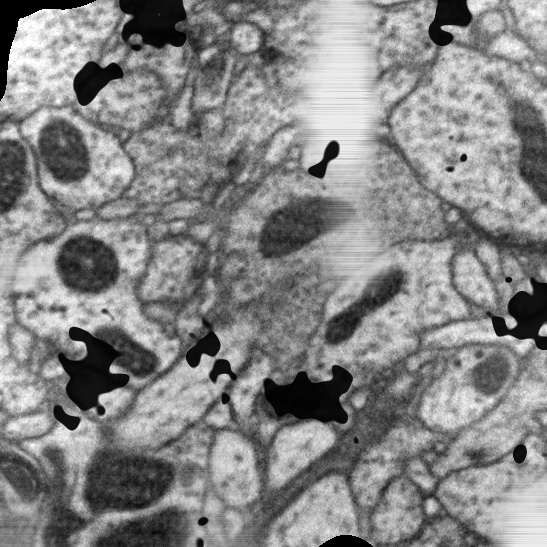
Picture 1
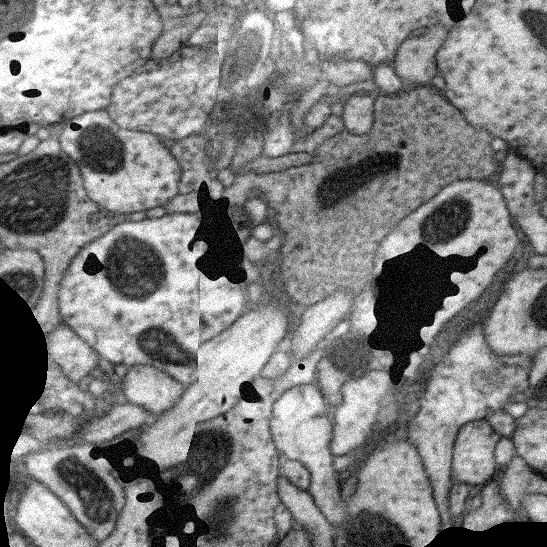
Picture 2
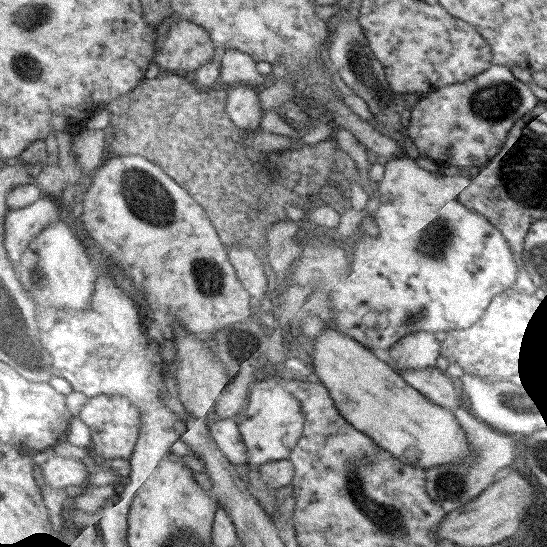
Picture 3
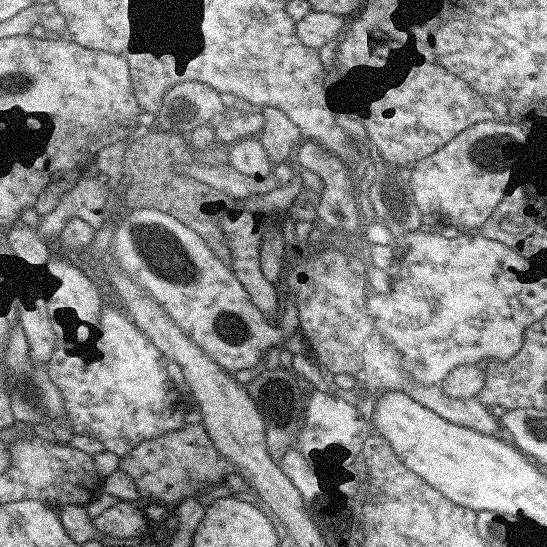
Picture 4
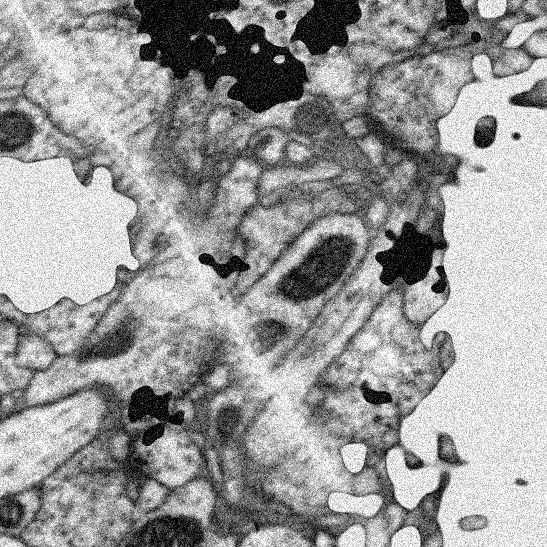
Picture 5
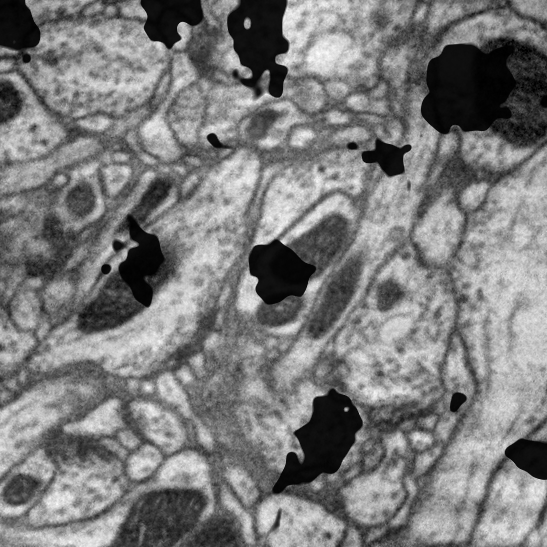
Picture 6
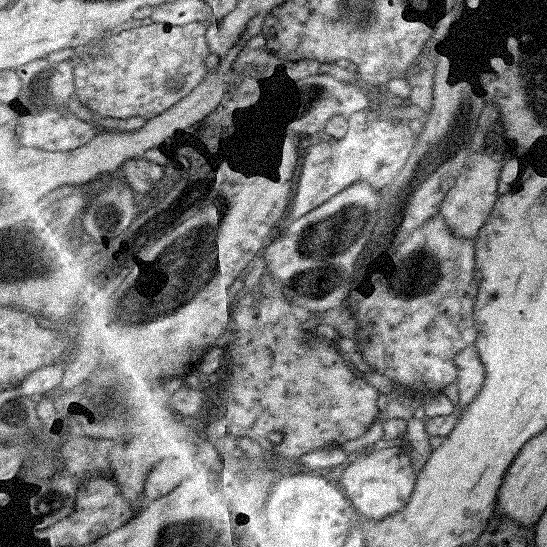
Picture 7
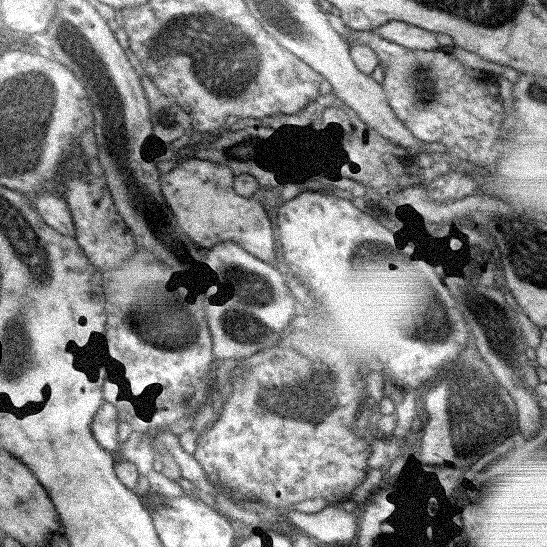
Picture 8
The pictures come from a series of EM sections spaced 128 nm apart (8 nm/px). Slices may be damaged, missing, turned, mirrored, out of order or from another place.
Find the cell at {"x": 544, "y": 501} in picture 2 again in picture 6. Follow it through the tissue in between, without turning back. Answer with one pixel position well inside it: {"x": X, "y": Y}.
{"x": 370, "y": 502}

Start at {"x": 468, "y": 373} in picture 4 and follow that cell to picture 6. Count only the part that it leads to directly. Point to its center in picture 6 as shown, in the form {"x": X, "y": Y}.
{"x": 25, "y": 309}

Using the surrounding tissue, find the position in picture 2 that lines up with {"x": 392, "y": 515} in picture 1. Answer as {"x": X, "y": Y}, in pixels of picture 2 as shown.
{"x": 465, "y": 460}

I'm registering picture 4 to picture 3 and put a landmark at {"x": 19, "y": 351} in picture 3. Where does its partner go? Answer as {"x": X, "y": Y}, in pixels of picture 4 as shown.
{"x": 47, "y": 417}

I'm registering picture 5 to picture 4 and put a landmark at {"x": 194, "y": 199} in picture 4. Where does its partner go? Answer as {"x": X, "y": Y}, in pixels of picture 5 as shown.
{"x": 302, "y": 206}

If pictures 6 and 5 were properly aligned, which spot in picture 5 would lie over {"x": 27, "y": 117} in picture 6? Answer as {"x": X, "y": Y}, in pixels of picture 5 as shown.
{"x": 39, "y": 141}

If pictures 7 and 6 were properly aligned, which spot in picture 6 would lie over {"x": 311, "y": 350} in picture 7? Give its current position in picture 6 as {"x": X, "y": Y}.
{"x": 290, "y": 370}

